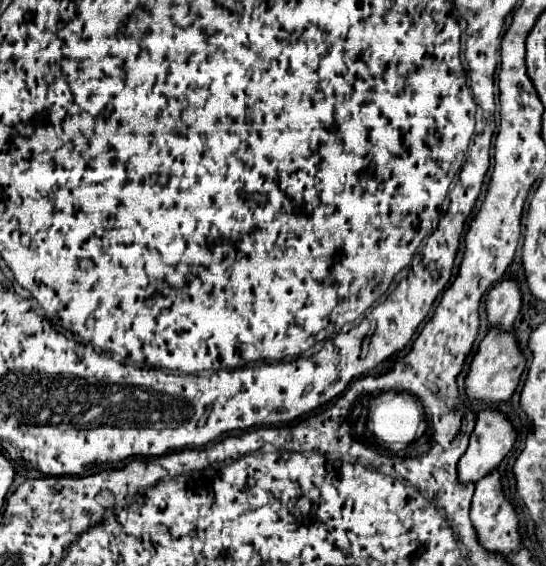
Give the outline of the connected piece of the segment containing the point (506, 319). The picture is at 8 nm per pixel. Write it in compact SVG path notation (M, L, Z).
M505 279L491 289L487 297L487 315L491 327L501 325L503 329L509 329L515 317L519 315L519 309L521 309L521 289L515 279L513 281Z

